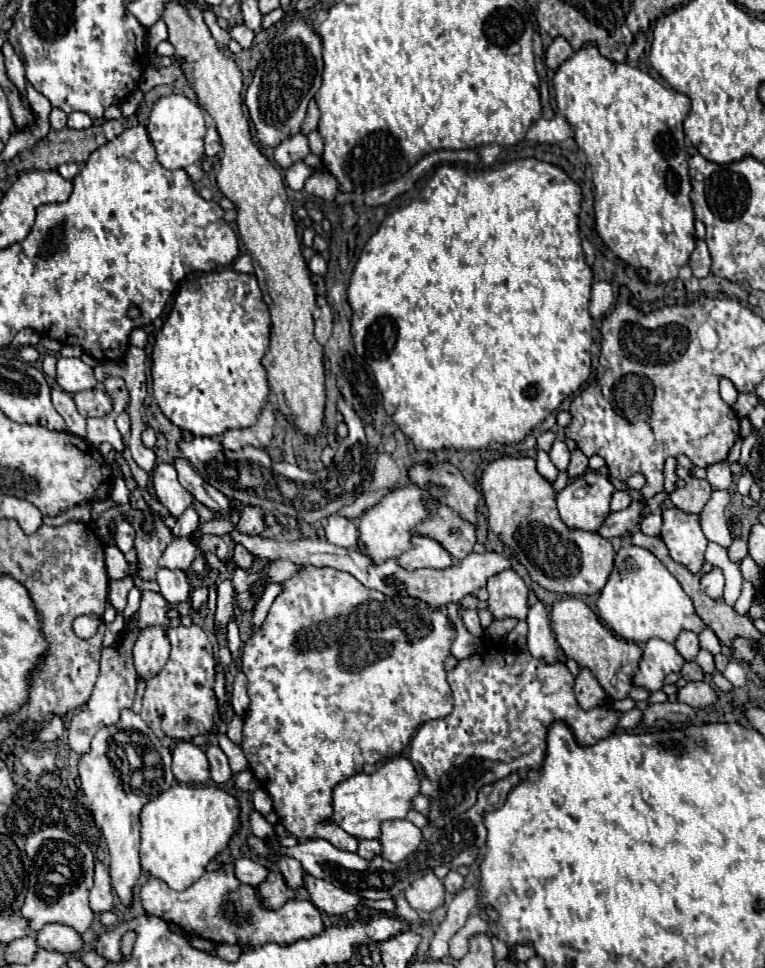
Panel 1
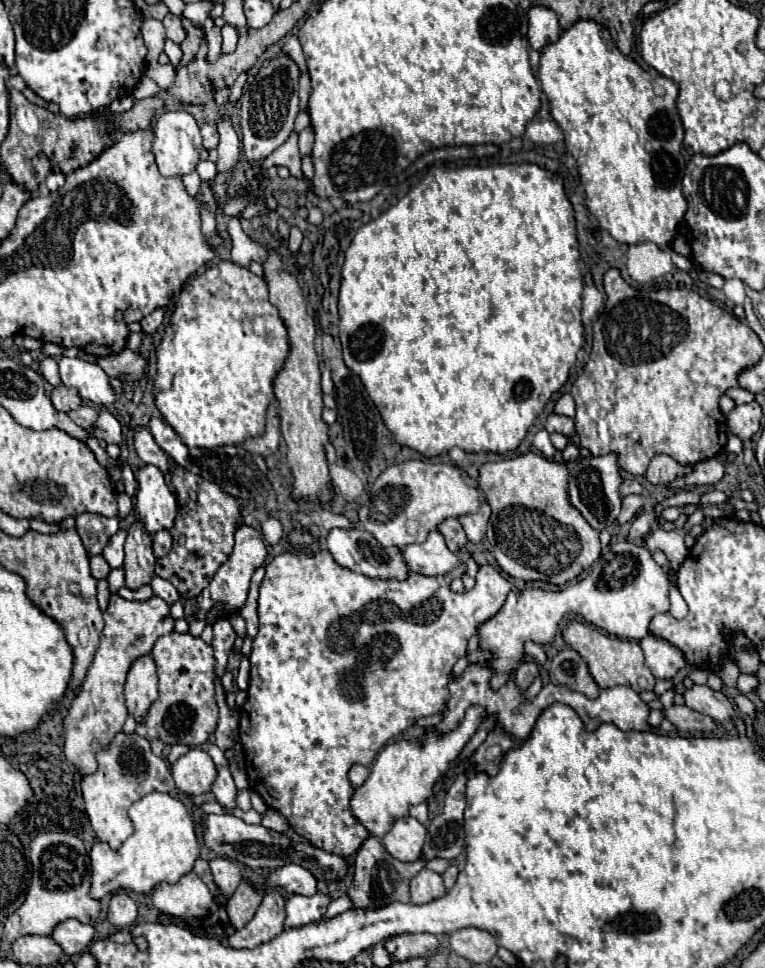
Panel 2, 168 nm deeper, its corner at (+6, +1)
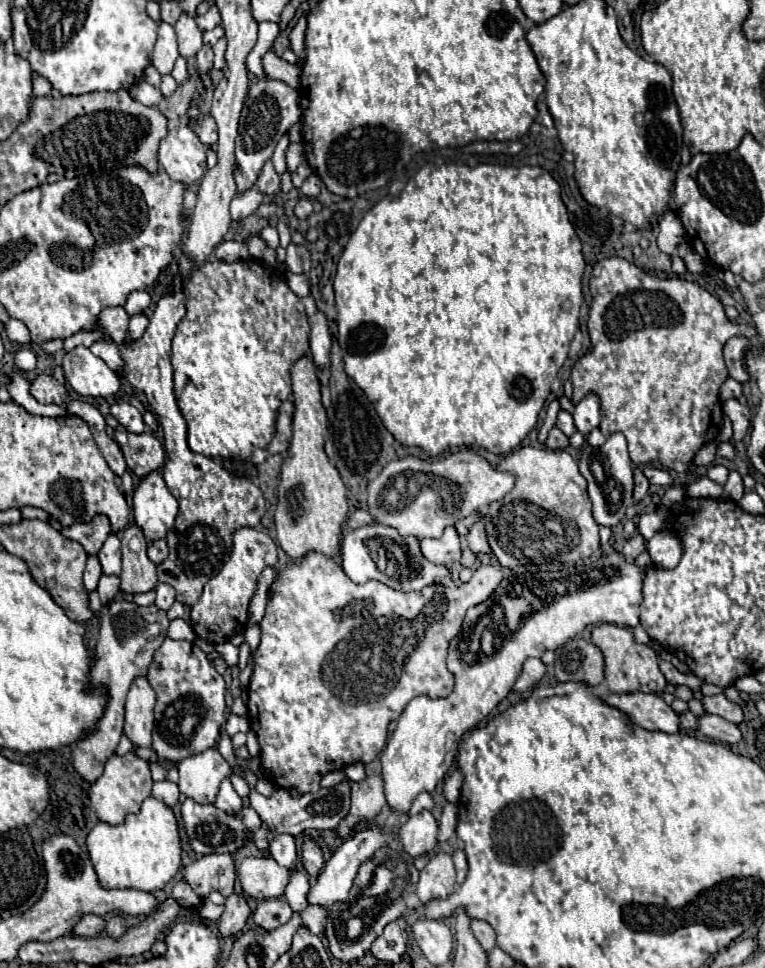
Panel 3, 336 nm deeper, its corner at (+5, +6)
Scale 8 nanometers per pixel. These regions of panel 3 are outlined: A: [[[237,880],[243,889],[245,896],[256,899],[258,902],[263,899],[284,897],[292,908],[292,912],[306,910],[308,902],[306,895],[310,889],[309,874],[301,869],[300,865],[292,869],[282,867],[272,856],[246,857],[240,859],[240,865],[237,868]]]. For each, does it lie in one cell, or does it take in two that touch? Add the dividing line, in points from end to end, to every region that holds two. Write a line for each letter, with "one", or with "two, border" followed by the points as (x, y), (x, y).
A: two, border (300, 869), (296, 869), (289, 876), (289, 881), (283, 890), (283, 896)

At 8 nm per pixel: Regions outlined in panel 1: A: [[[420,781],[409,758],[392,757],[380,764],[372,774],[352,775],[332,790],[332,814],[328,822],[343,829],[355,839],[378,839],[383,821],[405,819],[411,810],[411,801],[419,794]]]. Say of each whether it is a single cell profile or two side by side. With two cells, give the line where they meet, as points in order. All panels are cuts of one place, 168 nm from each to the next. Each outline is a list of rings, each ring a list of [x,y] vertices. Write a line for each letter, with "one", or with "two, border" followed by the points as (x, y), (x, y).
A: one

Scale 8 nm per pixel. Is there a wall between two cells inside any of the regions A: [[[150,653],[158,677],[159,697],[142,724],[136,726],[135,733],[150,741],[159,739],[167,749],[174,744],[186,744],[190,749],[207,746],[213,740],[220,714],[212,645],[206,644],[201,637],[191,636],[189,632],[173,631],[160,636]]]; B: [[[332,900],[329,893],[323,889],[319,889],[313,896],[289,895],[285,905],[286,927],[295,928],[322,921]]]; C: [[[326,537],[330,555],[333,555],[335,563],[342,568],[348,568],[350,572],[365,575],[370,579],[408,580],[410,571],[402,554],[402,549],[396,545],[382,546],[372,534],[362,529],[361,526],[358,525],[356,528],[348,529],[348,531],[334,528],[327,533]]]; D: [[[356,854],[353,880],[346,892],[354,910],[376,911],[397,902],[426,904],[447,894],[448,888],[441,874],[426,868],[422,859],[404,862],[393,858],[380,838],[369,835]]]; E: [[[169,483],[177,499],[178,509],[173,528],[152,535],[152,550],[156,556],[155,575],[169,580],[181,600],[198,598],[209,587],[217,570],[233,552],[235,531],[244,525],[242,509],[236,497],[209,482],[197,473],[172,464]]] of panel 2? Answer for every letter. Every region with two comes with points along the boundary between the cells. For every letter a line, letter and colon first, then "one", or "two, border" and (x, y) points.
A: one
B: one
C: one
D: two, border (424, 867), (409, 881), (410, 902)
E: two, border (169, 530), (171, 546), (164, 555), (156, 559)

